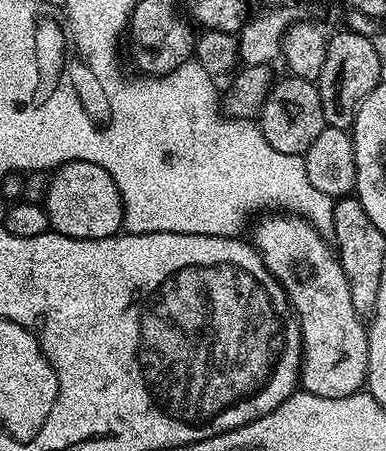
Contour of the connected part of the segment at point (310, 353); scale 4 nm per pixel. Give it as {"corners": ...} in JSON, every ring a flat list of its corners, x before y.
{"corners":[[276,211,271,215,264,215,264,218,257,223,252,229,251,244,254,246,257,253,264,260,264,265,276,277,276,281,284,288,284,296,287,304,292,304,294,312,300,316,298,328,300,330,300,376,298,378,298,385,303,392,313,393,319,397,326,399,342,399,346,395,354,395,361,392,365,388,368,379,368,331,365,322,360,322,362,317,361,310,354,307,354,299,350,299,350,285,346,283,346,275,340,266,340,258,334,252,333,246,327,245,325,234,320,233,317,229,308,222,307,219,299,215,285,215,283,212]]}

